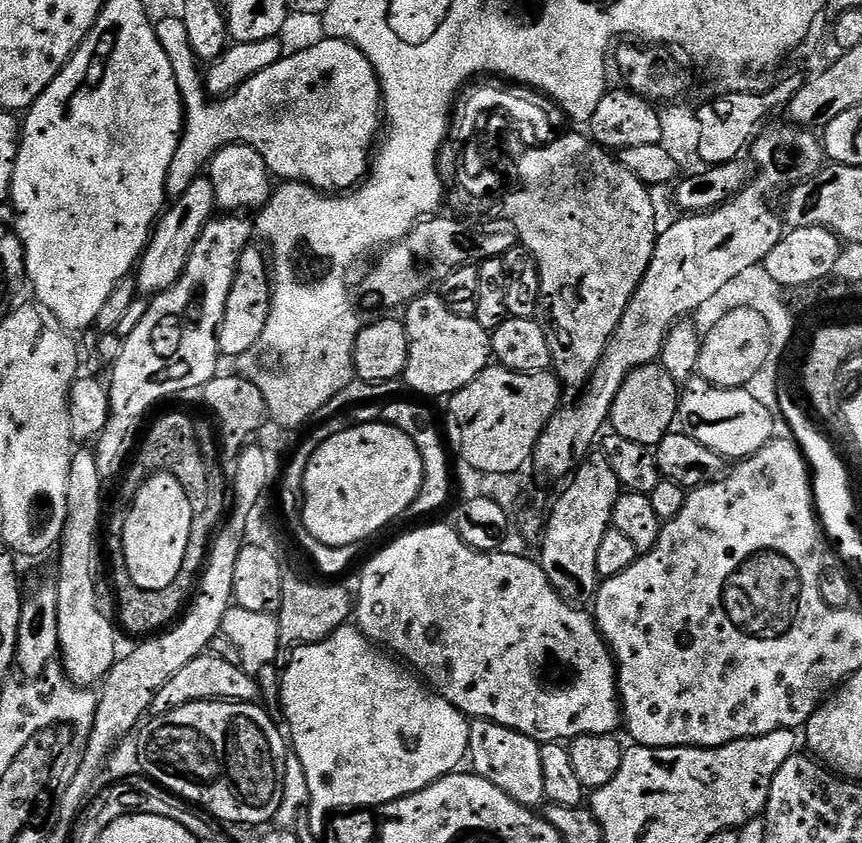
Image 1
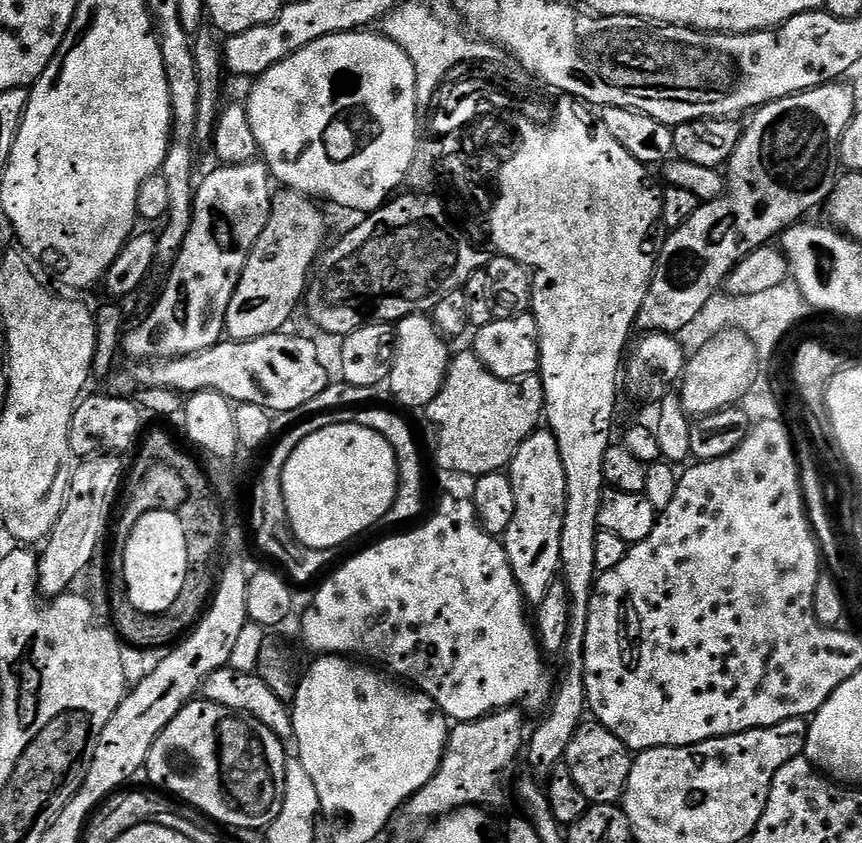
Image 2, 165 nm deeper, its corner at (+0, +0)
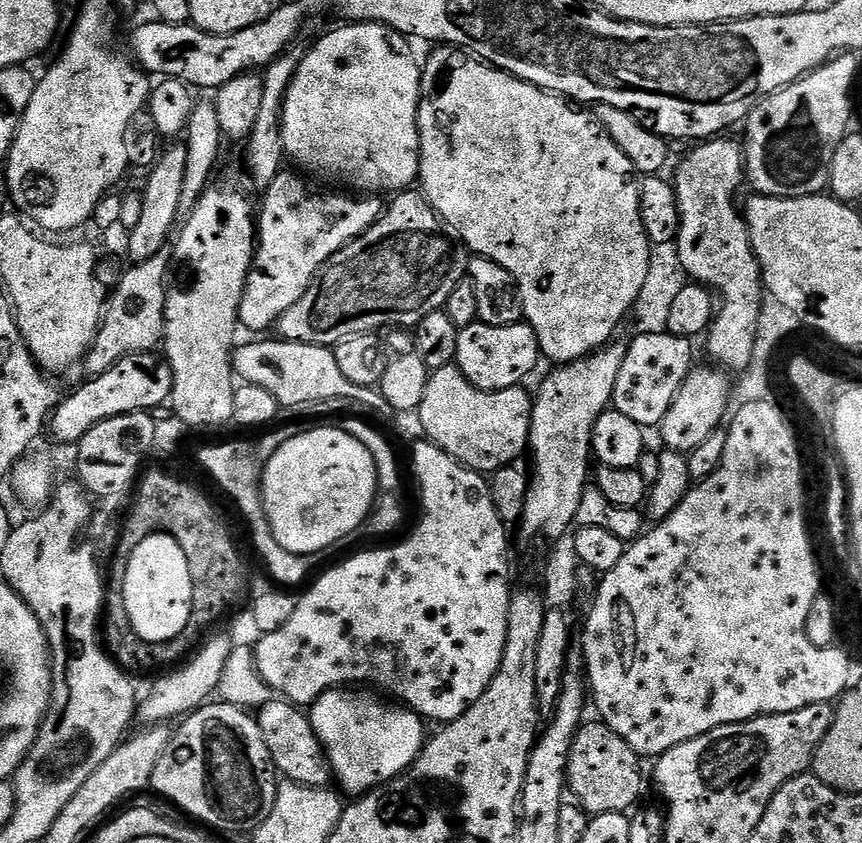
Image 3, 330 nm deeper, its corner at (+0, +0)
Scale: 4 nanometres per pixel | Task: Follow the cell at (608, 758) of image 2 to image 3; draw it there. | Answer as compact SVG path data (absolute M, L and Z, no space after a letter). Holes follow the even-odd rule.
M585 722L581 724L578 734L572 743L568 759L567 787L578 794L578 802L588 811L589 817L610 814L611 812L627 813L628 808L635 809L640 800L640 791L644 788L644 776L640 773L641 757L610 726L602 722Z

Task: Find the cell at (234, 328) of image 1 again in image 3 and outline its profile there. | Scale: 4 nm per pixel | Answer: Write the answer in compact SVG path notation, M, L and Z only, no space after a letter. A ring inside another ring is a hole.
M282 170L270 182L268 188L263 189L264 205L258 208L258 243L256 258L252 262L252 269L248 272L246 286L240 303L239 323L244 324L252 332L264 332L275 325L306 294L312 285L312 280L320 272L320 267L340 248L344 248L351 240L356 240L366 230L380 221L386 211L386 204L376 194L344 194L348 196L323 196L320 192L311 192L294 173Z

